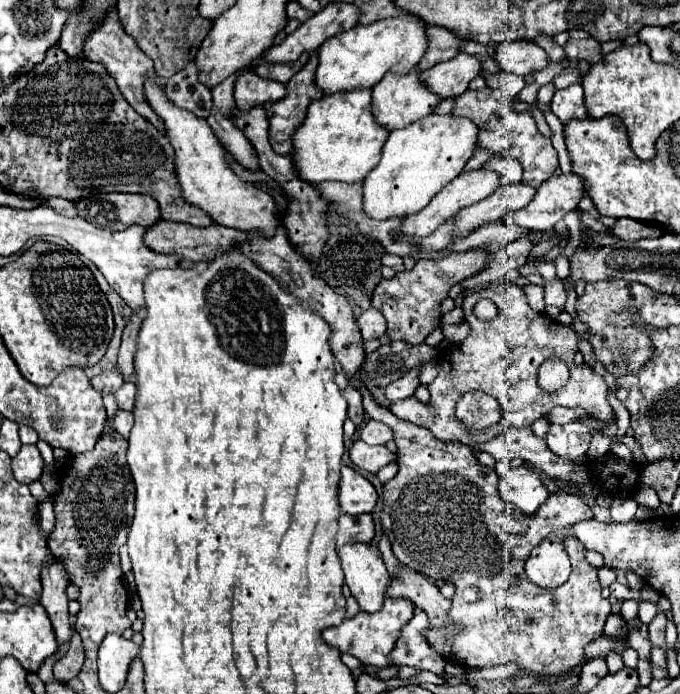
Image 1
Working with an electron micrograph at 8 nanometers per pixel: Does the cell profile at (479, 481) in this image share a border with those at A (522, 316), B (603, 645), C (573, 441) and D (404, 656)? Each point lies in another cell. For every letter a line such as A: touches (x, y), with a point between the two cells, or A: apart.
A: touches (429, 430)
B: touches (588, 644)
C: apart
D: touches (430, 646)

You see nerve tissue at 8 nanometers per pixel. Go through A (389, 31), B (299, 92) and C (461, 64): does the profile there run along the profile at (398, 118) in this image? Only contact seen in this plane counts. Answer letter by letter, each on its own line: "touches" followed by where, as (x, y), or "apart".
A: touches (394, 71)
B: apart
C: touches (429, 87)

